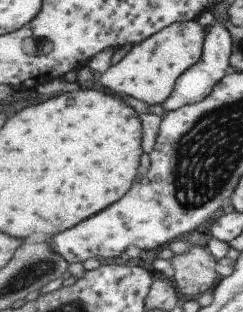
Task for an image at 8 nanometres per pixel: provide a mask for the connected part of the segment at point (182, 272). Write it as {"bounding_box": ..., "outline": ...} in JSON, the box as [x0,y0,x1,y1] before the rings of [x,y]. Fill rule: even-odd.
{"bounding_box":[171,247,217,296],"outline":[[[193,247],[175,255],[171,261],[172,280],[185,296],[207,294],[209,288],[217,284],[217,258],[209,254],[205,247]]]}

